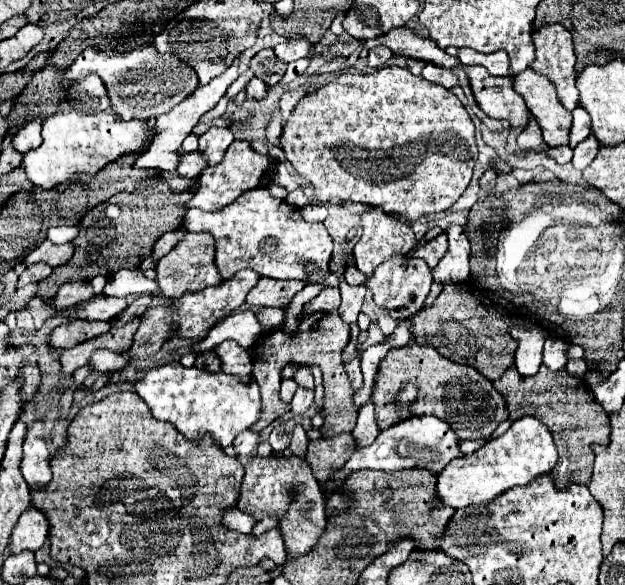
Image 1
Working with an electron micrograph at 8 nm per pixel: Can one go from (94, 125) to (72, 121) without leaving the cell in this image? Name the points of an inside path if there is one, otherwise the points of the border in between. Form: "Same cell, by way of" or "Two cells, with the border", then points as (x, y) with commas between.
Same cell, by way of (83, 123)

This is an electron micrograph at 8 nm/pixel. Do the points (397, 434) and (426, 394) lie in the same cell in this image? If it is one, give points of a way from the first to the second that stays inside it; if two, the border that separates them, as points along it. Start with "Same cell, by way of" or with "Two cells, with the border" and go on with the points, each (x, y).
Two cells, with the border (411, 414), (415, 416), (424, 416), (427, 414), (437, 416), (439, 420), (443, 420), (443, 422), (446, 422), (454, 431), (457, 432), (460, 441)

